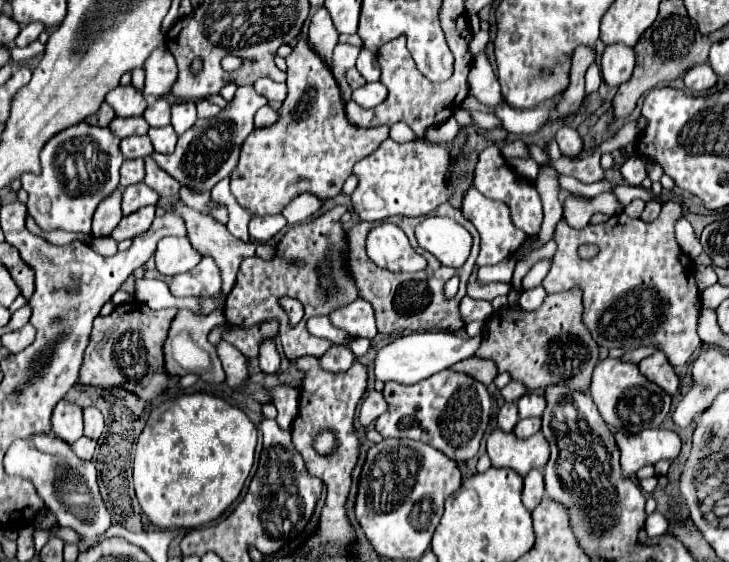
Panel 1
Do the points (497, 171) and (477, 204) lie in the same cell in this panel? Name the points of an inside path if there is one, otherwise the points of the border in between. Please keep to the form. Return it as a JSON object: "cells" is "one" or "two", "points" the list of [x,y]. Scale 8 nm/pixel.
{"cells":"two","points":[[473,185],[484,196],[506,202],[513,212],[514,226],[526,232],[529,237]]}

